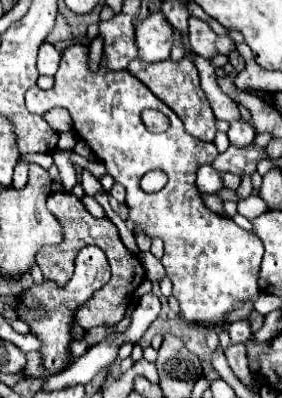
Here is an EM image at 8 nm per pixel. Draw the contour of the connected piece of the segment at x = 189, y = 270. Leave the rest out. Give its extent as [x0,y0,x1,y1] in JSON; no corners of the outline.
[25,44,263,330]

